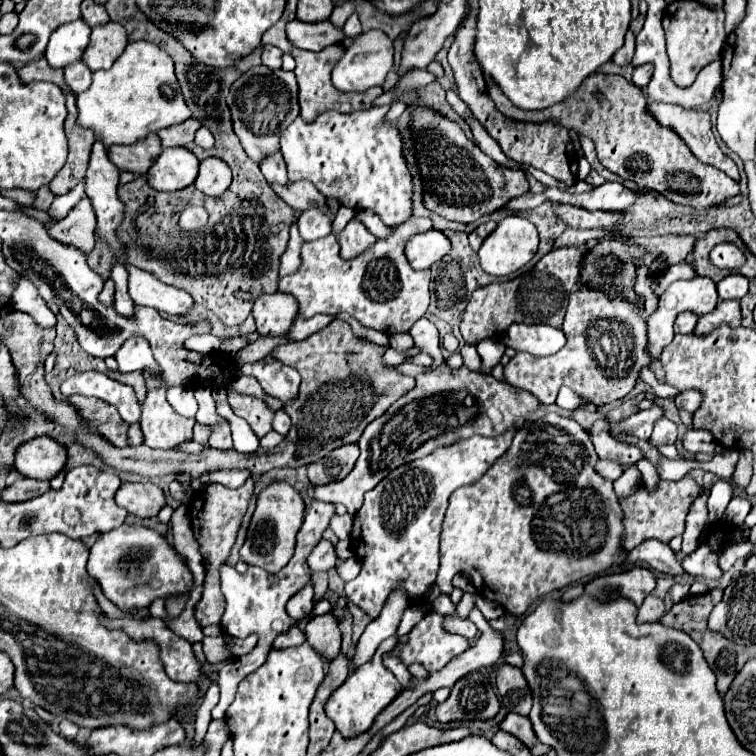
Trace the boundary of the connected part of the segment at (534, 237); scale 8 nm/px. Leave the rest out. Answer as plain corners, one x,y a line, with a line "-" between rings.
506,217
484,239
478,255
490,275
510,275
524,267
538,249
538,231
524,217

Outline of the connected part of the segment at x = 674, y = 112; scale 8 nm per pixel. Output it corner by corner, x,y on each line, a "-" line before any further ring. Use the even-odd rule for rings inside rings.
648,101
646,107
648,107
648,113
650,113
662,127
672,129
672,131
688,145
688,149
696,155
696,159
700,159
700,161
706,163
706,165
712,165
712,167
724,171
724,173
726,173
728,177
732,177
734,181
740,179
740,173
738,173
736,163
720,151
720,147
718,147
718,143
716,143
716,139
714,139
712,125
710,125
710,113
708,113
708,111
700,111
700,109
688,109
688,111
686,111
686,109
680,107
680,105
674,105
674,103
658,103
658,101

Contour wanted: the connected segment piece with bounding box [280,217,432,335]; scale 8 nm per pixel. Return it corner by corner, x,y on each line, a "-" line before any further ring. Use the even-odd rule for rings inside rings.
410,217
402,225
396,225
392,233
378,239
362,255
344,261
338,251
336,237
324,237
302,245
300,267
296,273
280,279
280,291
292,293
300,303
300,313
308,319
318,313
334,315
346,311
356,317
364,327
382,333
406,333
424,317
430,303
430,275
428,271
414,271
404,257
404,243
418,231
432,229
428,217

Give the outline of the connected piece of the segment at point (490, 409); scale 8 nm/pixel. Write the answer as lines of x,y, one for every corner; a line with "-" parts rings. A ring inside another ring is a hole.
444,363
424,375
416,375
416,387
402,395
380,419
374,419
374,423
364,429
358,441
360,457
352,473
342,481
316,487
316,499
344,503
348,513
354,515
360,509
364,493
374,489
392,469
426,457
436,447
444,447
456,439
468,439
472,435
496,437
508,431
514,421
516,427
522,427
524,417
538,407
536,399
526,391
516,391
512,385
500,383
490,375
480,375
466,367
452,369

